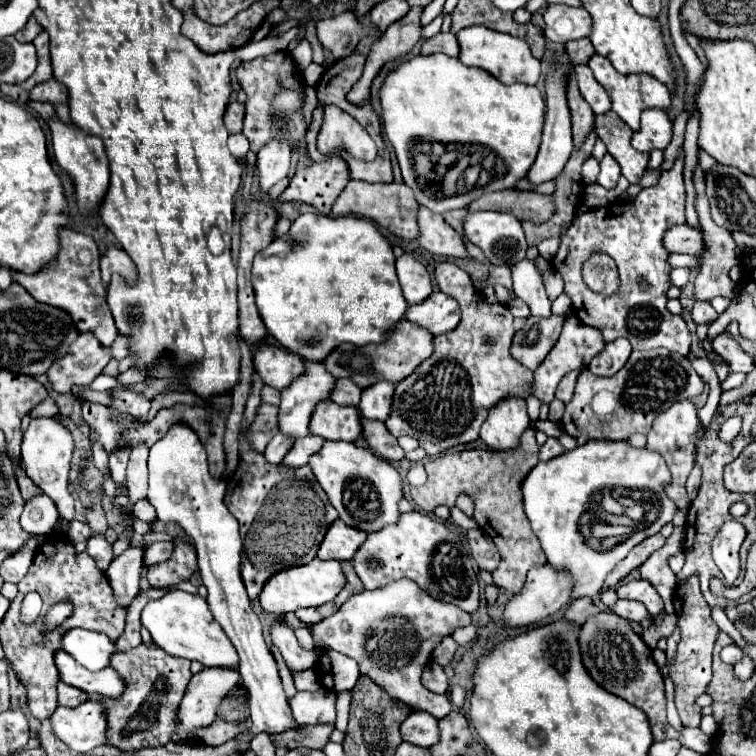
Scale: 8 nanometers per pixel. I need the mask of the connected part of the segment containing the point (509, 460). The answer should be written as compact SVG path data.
M529 428L521 436L521 444L515 450L509 452L463 450L427 462L425 464L425 470L429 474L427 484L411 488L413 502L427 514L433 514L433 510L441 504L453 506L459 494L471 496L475 504L477 524L485 534L491 536L491 540L501 552L501 564L493 572L493 580L499 588L509 590L513 594L521 592L529 568L545 564L541 544L533 534L527 514L523 510L523 494L521 494L521 482L525 480L527 472L531 472L531 468L535 468L535 464L539 462L537 454L539 454L539 444L535 442L535 430Z

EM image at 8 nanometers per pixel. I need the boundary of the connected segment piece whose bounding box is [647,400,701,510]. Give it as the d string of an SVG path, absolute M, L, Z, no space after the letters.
M681 400L681 402L675 402L663 414L659 414L653 422L651 432L647 434L647 448L659 452L665 458L665 462L673 474L673 480L667 486L667 496L671 500L675 500L675 504L683 510L689 508L689 504L691 504L691 500L685 492L685 480L695 464L695 434L699 428L701 428L701 420L697 414L697 406L691 400Z

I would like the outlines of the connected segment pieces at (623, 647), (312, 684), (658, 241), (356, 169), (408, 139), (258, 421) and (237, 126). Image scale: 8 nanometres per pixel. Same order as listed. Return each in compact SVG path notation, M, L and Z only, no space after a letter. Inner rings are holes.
M599 612L597 616L587 618L587 622L581 626L581 632L579 632L579 648L581 648L585 670L601 688L641 708L649 716L649 724L651 724L651 732L655 740L675 738L683 746L701 754L707 754L711 750L711 738L703 734L700 728L683 728L679 732L673 726L669 726L667 716L665 716L663 676L651 656L651 650L641 640L641 636L635 634L629 622L609 612Z
M307 670L307 672L295 674L295 688L297 688L297 690L317 690L319 686L321 686L321 684L317 682L315 670Z
M681 152L679 158L675 160L673 168L667 170L665 174L661 174L657 186L653 188L643 188L639 192L639 196L633 202L621 202L621 204L611 204L607 208L593 208L587 214L581 214L577 218L577 222L571 224L571 228L567 230L567 234L561 238L561 246L557 256L553 258L553 266L561 272L563 280L565 280L565 292L569 294L571 302L573 302L573 310L577 314L577 318L593 328L599 328L603 334L603 340L609 344L617 338L627 338L633 346L633 350L651 350L651 348L667 348L671 352L679 352L683 356L689 354L689 346L691 346L691 334L687 330L687 324L681 316L673 316L665 304L667 304L667 296L665 292L669 290L669 272L671 266L667 262L667 250L663 248L663 234L669 226L675 224L683 224L685 222L685 182L683 182L683 168L685 168L685 154ZM603 252L607 256L611 256L617 264L617 272L619 272L619 288L615 290L613 296L601 296L595 294L593 290L589 290L589 286L583 282L581 278L581 258L591 258L591 254ZM641 282L647 282L649 288L641 288Z
M379 156L371 164L355 164L351 168L351 178L355 180L367 180L369 184L385 184L393 182L393 172L391 172L391 160Z
M447 54L417 56L401 64L395 72L387 76L381 88L381 106L383 106L385 134L397 154L397 160L403 172L403 182L415 192L417 202L435 214L443 214L453 208L463 208L485 192L515 188L515 184L529 172L531 164L535 162L535 156L541 144L543 120L545 120L545 102L543 102L541 92L535 86L525 86L525 84L505 86L499 80L495 80L491 74L487 74L485 70L469 68L461 64L457 58L451 58ZM415 140L441 142L445 146L461 144L461 148L465 148L463 156L467 156L467 168L459 176L459 182L453 194L445 194L441 184L433 192L431 192L431 186L429 190L425 190L419 184L419 176L415 172L415 164L411 156L411 148Z
M261 404L259 406L257 416L255 416L255 420L249 428L249 440L251 440L251 444L257 452L263 452L265 446L269 444L269 440L279 432L277 416L279 416L277 406L271 406L271 404Z
M233 102L227 106L227 112L225 112L225 126L231 134L237 134L241 132L243 128L243 116L245 116L245 104L241 102Z

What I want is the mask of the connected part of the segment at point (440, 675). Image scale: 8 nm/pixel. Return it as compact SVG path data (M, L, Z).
M429 664L427 670L423 672L423 686L431 692L447 694L449 692L449 678L439 664Z

